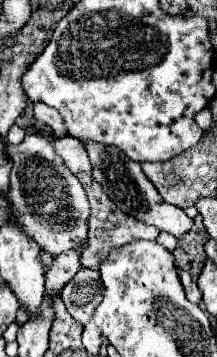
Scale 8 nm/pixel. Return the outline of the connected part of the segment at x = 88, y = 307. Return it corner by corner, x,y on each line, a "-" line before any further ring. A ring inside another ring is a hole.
80,270
64,288
62,300
68,314
80,324
88,324
102,298
102,282
98,270

